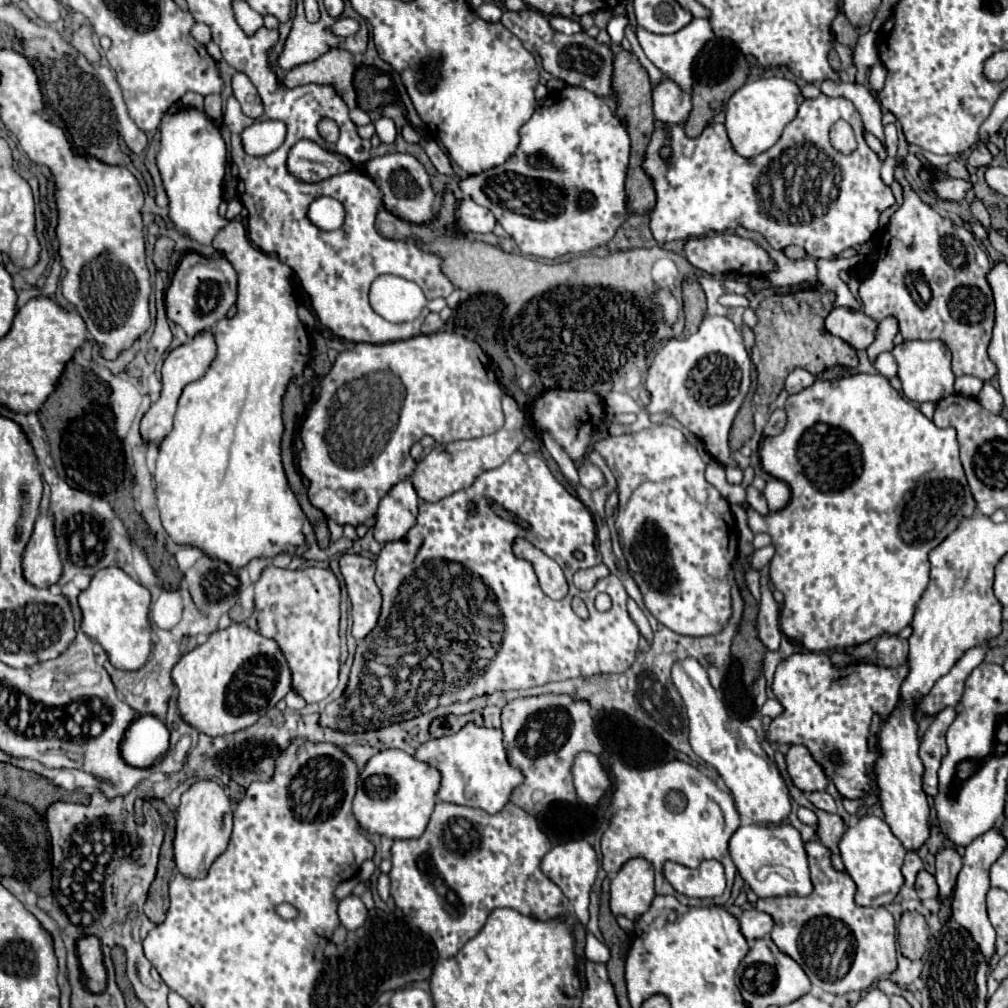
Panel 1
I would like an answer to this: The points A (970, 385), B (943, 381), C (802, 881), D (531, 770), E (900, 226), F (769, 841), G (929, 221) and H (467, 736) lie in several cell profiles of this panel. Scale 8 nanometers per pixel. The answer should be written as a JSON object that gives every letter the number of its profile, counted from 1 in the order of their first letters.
{"A":1,"B":2,"C":3,"D":4,"E":5,"F":3,"G":5,"H":6}

